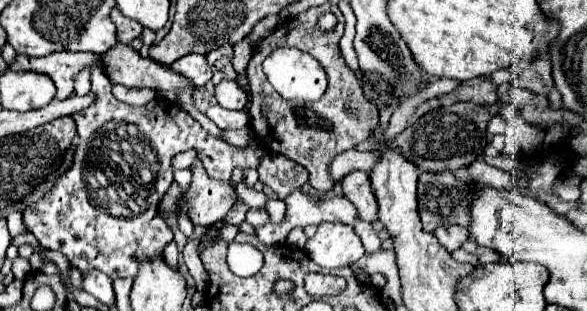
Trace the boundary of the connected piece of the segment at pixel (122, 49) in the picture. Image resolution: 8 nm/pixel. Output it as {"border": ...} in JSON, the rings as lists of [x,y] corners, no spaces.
{"border":[[[116,43],[108,53],[102,55],[102,63],[106,65],[106,75],[112,83],[120,83],[126,87],[150,87],[178,93],[182,89],[190,89],[192,93],[196,87],[184,79],[184,75],[176,75],[170,67],[156,63],[150,57],[142,57],[136,49]]]}

